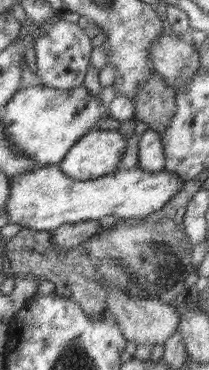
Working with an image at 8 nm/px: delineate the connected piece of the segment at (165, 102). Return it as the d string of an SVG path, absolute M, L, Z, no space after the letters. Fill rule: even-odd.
M155 71L137 91L135 119L148 124L150 129L162 133L172 119L175 110L175 90Z

